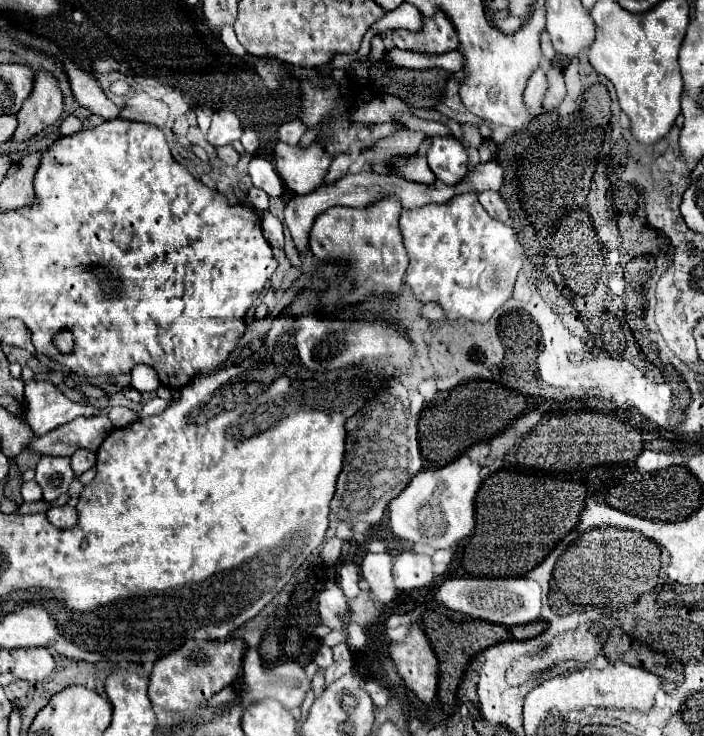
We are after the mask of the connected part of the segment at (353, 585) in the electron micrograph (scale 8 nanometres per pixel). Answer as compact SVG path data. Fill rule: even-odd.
M344 563L338 571L338 585L340 589L344 591L346 597L356 597L360 593L360 587L358 587L358 581L360 581L360 571L354 563Z

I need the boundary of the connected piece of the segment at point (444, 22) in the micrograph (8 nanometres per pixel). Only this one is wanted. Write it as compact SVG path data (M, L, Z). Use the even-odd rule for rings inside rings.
M438 13L436 17L422 17L422 21L424 29L420 33L408 33L404 29L396 29L392 33L394 45L398 49L408 49L416 53L434 53L434 55L458 49L456 31L442 13Z

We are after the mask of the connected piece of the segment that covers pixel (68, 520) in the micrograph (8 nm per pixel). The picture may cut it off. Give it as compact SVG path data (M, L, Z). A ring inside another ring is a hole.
M52 507L48 509L48 521L54 525L54 527L60 527L60 529L66 529L66 527L74 527L76 521L78 521L78 513L74 507Z

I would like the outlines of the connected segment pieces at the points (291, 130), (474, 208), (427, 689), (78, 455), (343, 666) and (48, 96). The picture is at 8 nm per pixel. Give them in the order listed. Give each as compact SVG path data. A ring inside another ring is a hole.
M296 119L296 121L280 125L280 129L278 129L278 141L288 143L288 145L298 145L298 141L300 141L300 137L304 133L306 133L306 127Z
M476 193L456 195L444 205L426 205L424 209L402 211L400 231L410 259L406 283L414 289L418 301L440 303L444 307L446 319L470 319L484 323L512 295L516 275L522 269L522 245L516 239L514 227L492 219L478 203ZM468 223L474 223L472 239L468 235Z
M410 627L410 633L402 643L388 645L388 653L394 659L406 687L412 689L420 701L430 703L436 695L438 669L430 641L422 637L420 629Z
M78 449L74 455L72 455L72 469L76 475L92 469L96 463L96 453L94 451L88 451L88 449Z
M340 643L340 645L332 647L332 653L334 653L334 663L332 663L332 667L328 667L326 673L324 673L326 685L330 685L334 679L342 677L344 673L348 673L348 671L354 667L352 655L350 655L350 649L348 649L346 643Z
M44 69L36 71L32 93L18 113L18 129L14 133L14 139L28 139L40 133L44 127L52 125L60 117L62 109L64 95L58 79Z

